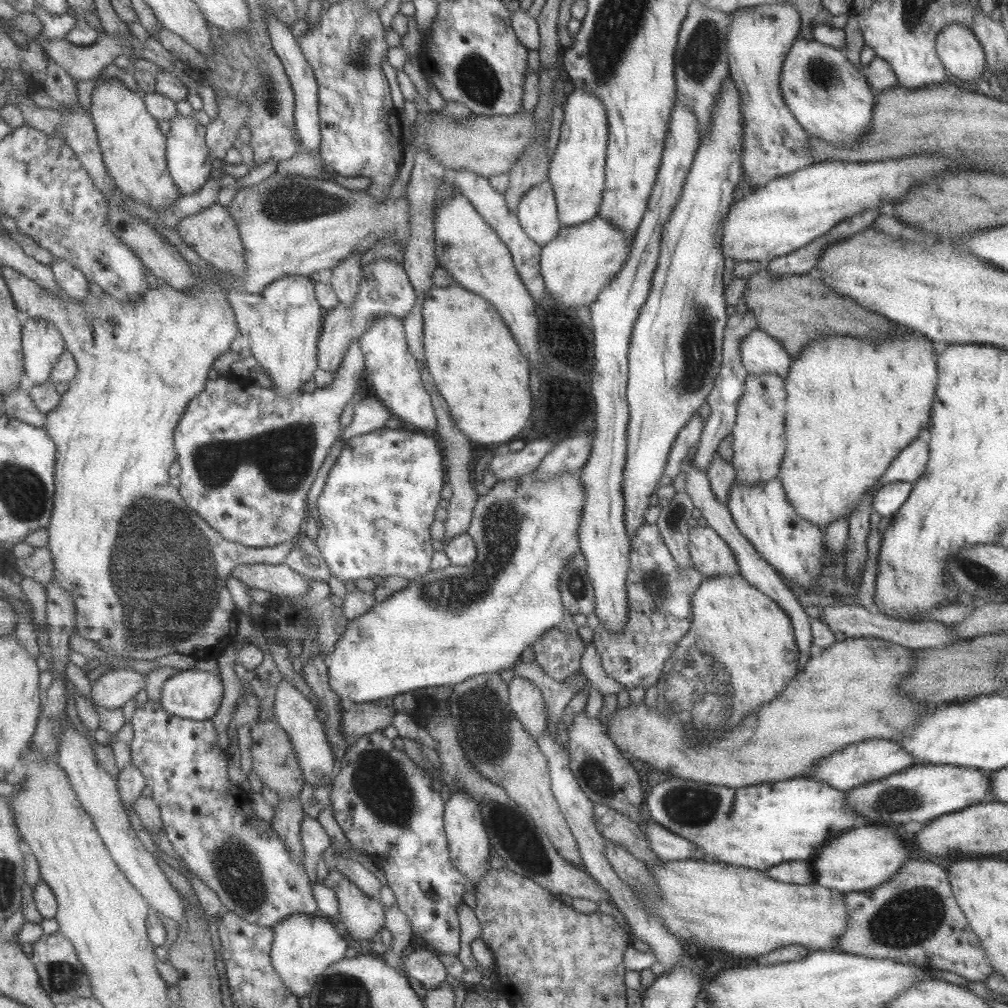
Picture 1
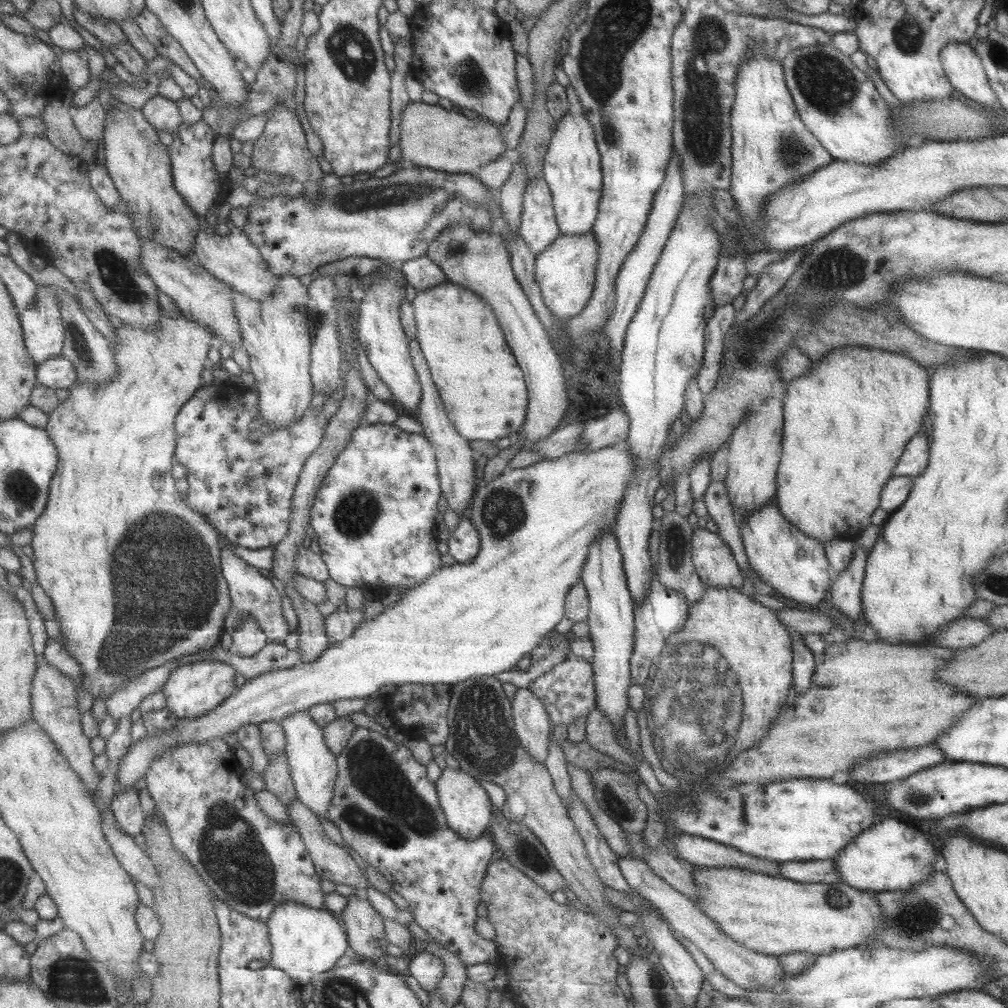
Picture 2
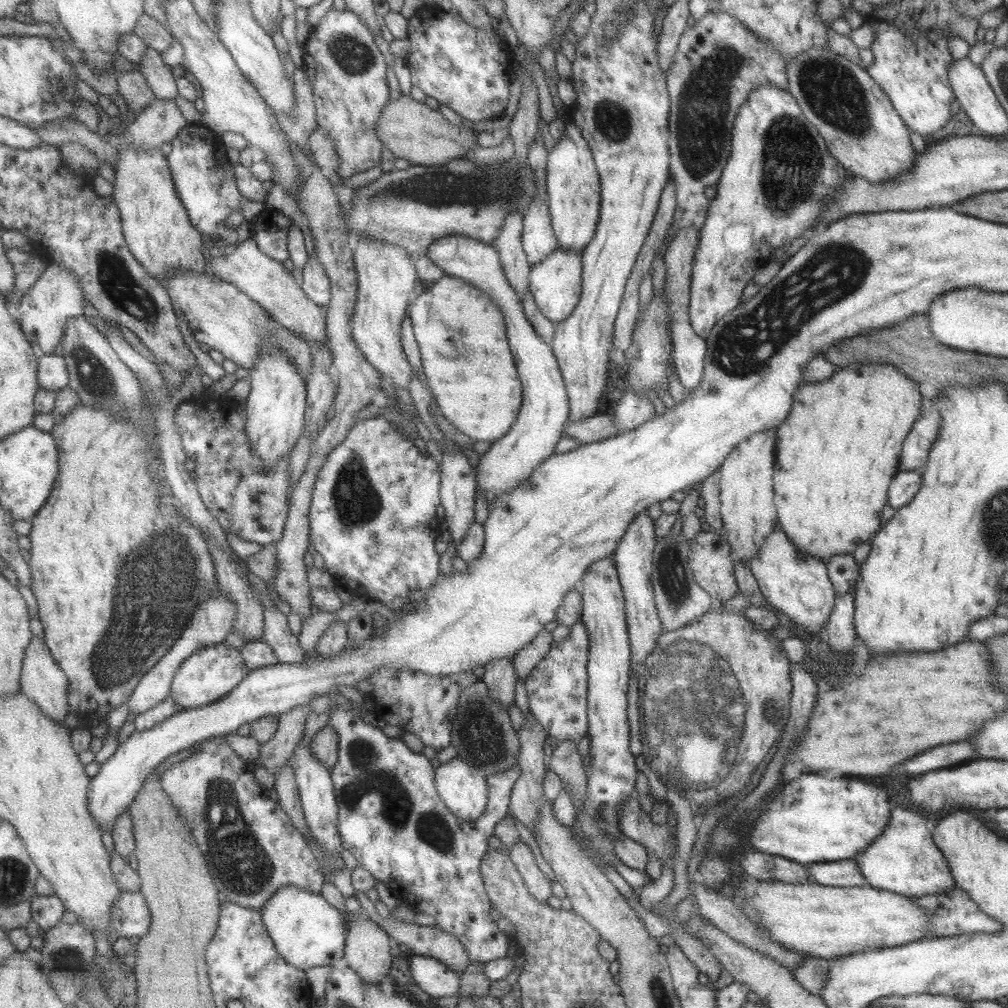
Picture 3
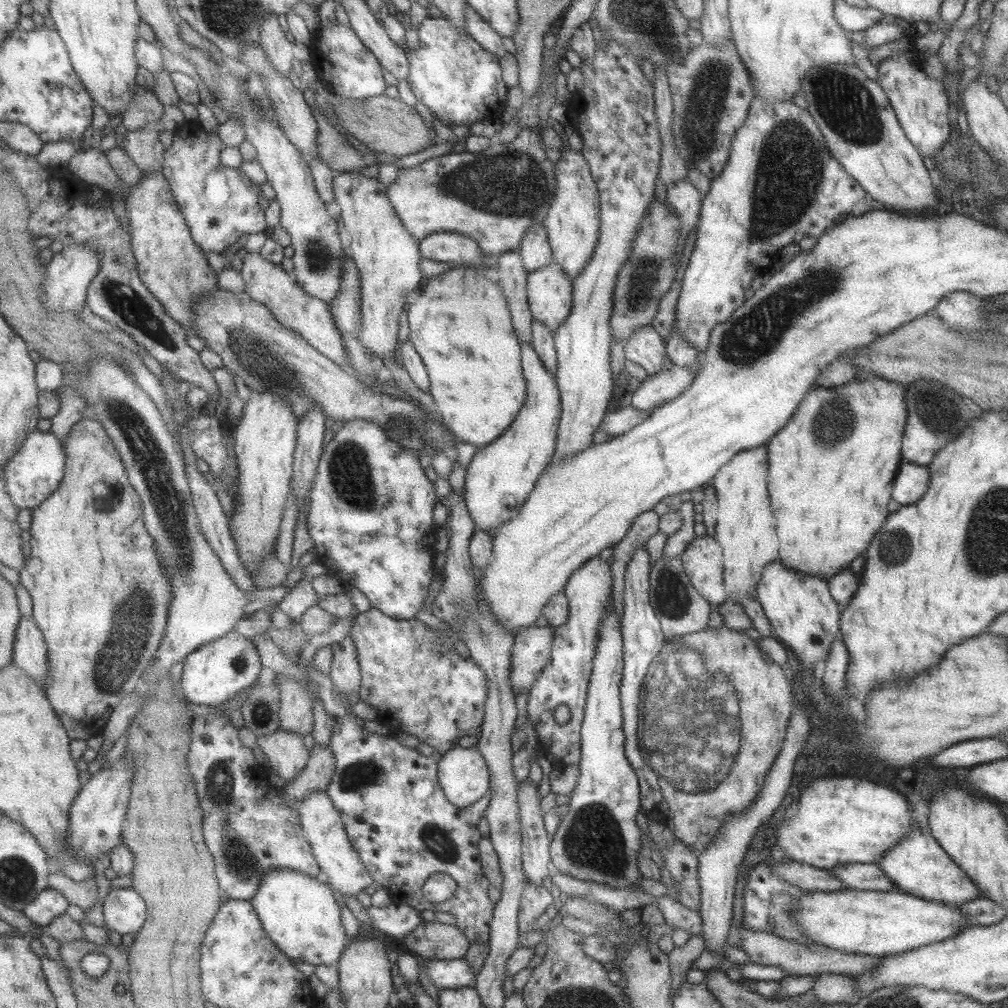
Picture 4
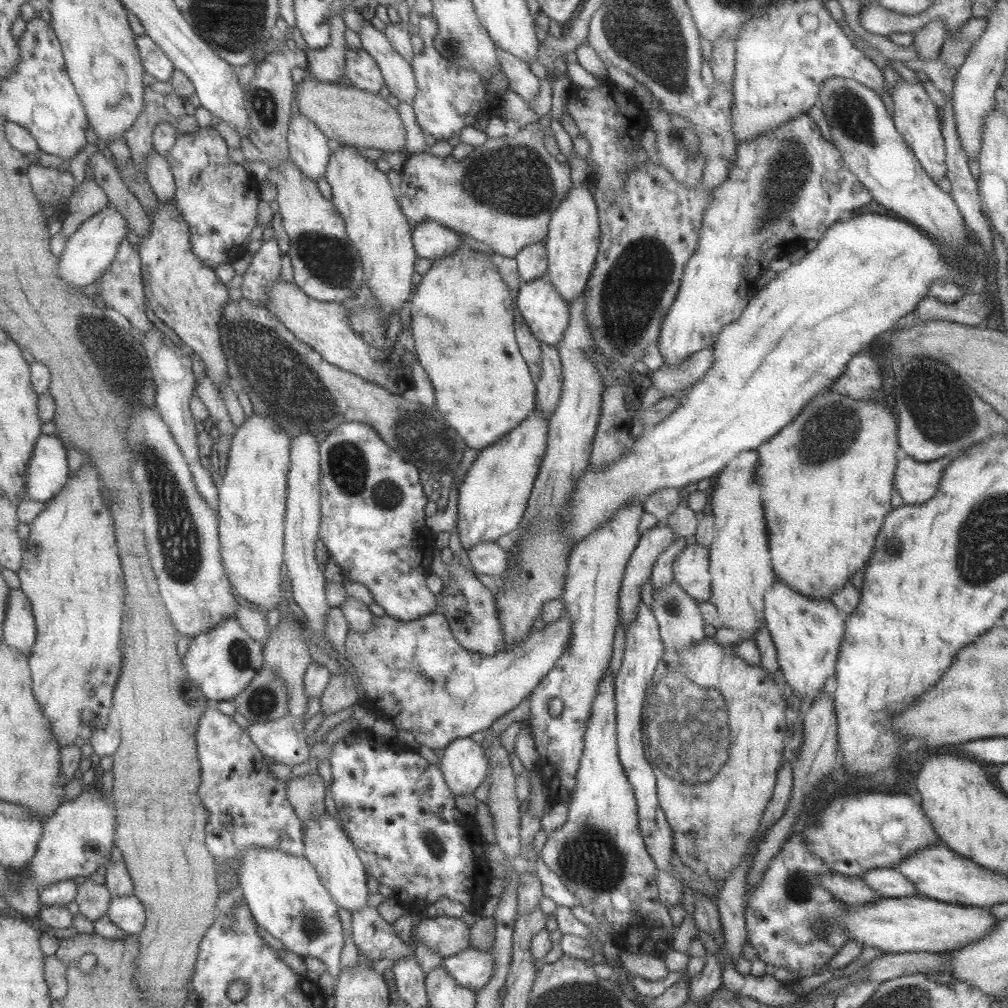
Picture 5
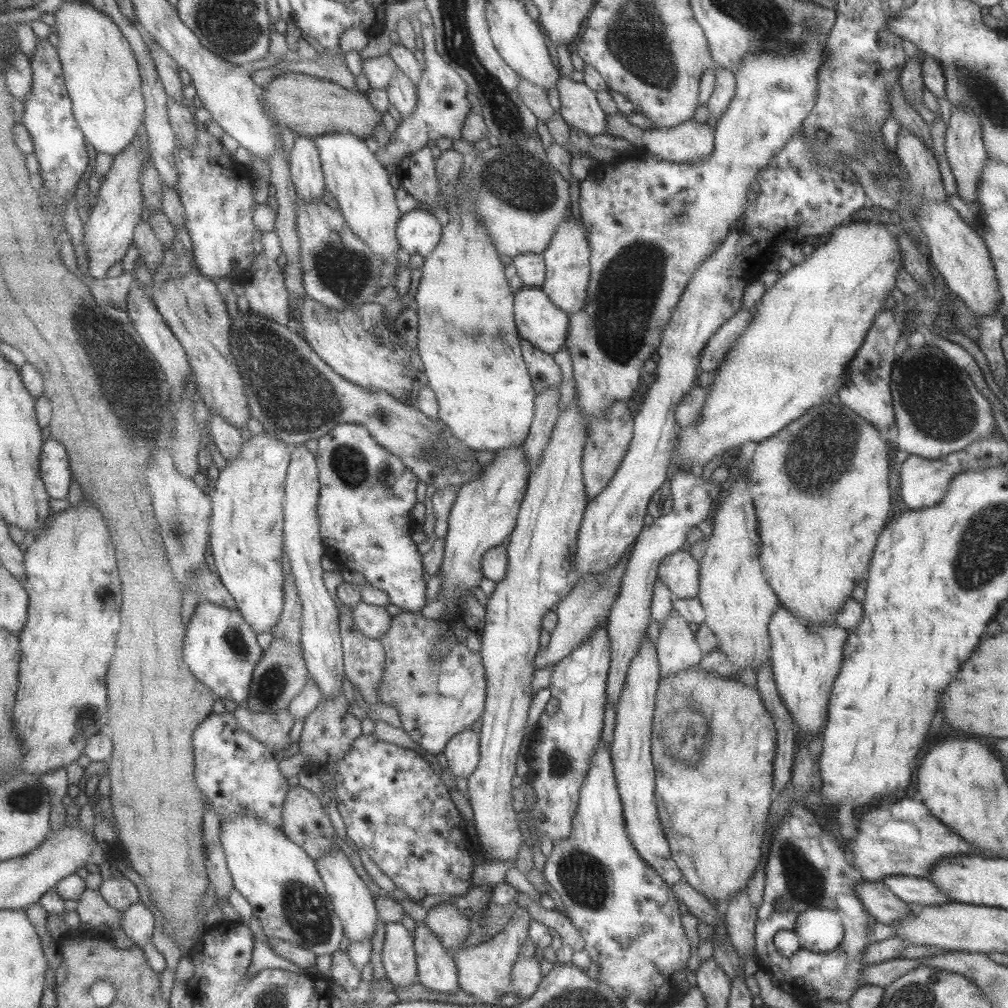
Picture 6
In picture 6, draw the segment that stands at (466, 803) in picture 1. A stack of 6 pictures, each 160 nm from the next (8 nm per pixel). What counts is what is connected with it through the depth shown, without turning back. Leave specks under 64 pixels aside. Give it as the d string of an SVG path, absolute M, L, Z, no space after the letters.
M470 728L462 730L448 741L443 753L446 756L449 773L467 778L479 760L477 733Z

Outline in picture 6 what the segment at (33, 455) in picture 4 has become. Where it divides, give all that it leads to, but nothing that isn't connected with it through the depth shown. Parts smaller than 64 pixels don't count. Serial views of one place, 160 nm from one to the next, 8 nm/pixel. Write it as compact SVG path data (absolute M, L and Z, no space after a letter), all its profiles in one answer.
M49 438L44 444L41 472L51 498L67 498L73 483L72 463L66 446Z

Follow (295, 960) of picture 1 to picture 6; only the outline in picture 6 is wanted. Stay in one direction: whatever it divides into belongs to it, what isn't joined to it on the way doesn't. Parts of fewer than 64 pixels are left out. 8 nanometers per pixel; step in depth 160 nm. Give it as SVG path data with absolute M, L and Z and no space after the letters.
M237 816L221 825L221 842L228 867L233 875L234 888L250 903L254 917L258 919L264 933L293 944L308 948L319 954L328 954L339 950L343 942L344 923L337 914L332 898L329 896L324 878L317 868L316 860L285 835L282 830L273 828L269 822L253 816Z

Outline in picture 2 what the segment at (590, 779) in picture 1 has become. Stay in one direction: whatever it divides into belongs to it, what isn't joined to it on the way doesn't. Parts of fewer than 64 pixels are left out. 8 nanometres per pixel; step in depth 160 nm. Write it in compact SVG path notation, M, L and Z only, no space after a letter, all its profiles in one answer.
M599 767L590 773L593 800L625 833L641 833L647 810L636 792L631 775L611 767Z

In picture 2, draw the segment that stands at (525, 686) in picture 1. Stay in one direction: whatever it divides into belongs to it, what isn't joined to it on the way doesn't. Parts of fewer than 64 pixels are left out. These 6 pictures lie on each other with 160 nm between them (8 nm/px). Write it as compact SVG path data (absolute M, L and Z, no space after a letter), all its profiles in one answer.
M517 688L512 701L513 730L519 742L536 764L542 764L548 753L551 724L541 701L527 688Z

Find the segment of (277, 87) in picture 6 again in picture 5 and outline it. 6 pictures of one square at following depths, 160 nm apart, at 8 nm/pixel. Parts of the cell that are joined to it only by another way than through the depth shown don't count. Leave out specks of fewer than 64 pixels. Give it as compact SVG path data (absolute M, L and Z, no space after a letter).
M311 73L306 74L303 81L296 84L294 93L299 113L309 117L333 143L354 145L361 149L376 148L389 152L405 149L405 126L397 112L397 107L393 107L387 99L383 99L379 94L355 88L346 82L326 83L317 80Z

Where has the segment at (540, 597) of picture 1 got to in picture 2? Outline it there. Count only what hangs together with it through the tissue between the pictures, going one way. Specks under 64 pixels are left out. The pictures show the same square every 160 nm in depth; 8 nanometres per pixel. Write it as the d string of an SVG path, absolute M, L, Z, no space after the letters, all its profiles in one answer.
M625 445L605 446L593 452L571 452L563 454L561 458L555 460L539 460L534 464L530 464L524 468L506 469L500 475L497 475L494 480L490 480L485 486L477 488L472 497L467 513L470 514L473 526L478 532L480 538L480 547L478 553L473 557L472 561L466 563L456 563L455 565L442 566L435 573L428 576L420 585L413 589L403 590L401 600L389 599L387 607L377 618L365 619L359 628L355 630L353 636L347 640L336 642L330 646L321 657L312 663L301 663L297 666L292 666L286 669L277 669L269 672L264 672L262 675L247 680L247 682L227 701L220 704L212 712L204 714L201 717L185 717L179 718L178 723L174 726L172 731L167 731L162 735L151 735L146 737L136 737L131 750L128 755L121 761L118 770L119 788L135 788L137 781L144 778L149 767L154 764L158 758L169 751L177 744L184 744L185 742L198 742L198 744L205 744L213 738L234 738L235 733L247 726L248 724L261 724L267 721L275 721L283 724L292 714L298 712L308 711L311 706L315 704L323 704L325 702L334 702L335 700L368 698L370 696L377 696L377 692L381 686L389 686L393 684L404 685L407 683L421 683L421 684L437 684L437 682L447 682L447 684L455 684L461 680L467 680L473 676L491 676L497 672L503 672L510 668L514 668L515 663L523 658L525 653L534 649L545 635L554 631L554 626L564 617L564 602L567 591L571 586L580 580L580 574L585 559L587 558L589 547L592 542L595 542L608 526L614 525L618 513L618 506L621 499L624 497L624 490L630 485L633 480L635 465L633 458L629 458L629 450Z

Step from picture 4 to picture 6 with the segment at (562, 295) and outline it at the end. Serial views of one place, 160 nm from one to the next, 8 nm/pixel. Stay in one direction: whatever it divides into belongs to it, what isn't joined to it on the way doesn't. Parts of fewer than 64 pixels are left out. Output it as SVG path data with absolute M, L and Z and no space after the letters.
M522 286L514 293L514 322L519 339L525 339L533 347L555 354L565 343L569 328L569 318L553 305L539 286Z

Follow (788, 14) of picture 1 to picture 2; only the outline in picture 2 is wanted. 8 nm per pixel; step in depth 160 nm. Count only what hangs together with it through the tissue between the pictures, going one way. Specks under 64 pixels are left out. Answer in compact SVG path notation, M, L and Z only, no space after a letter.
M756 50L738 66L730 111L731 168L728 188L745 226L756 224L767 199L814 170L827 166L832 156L807 130L787 90L781 63Z

